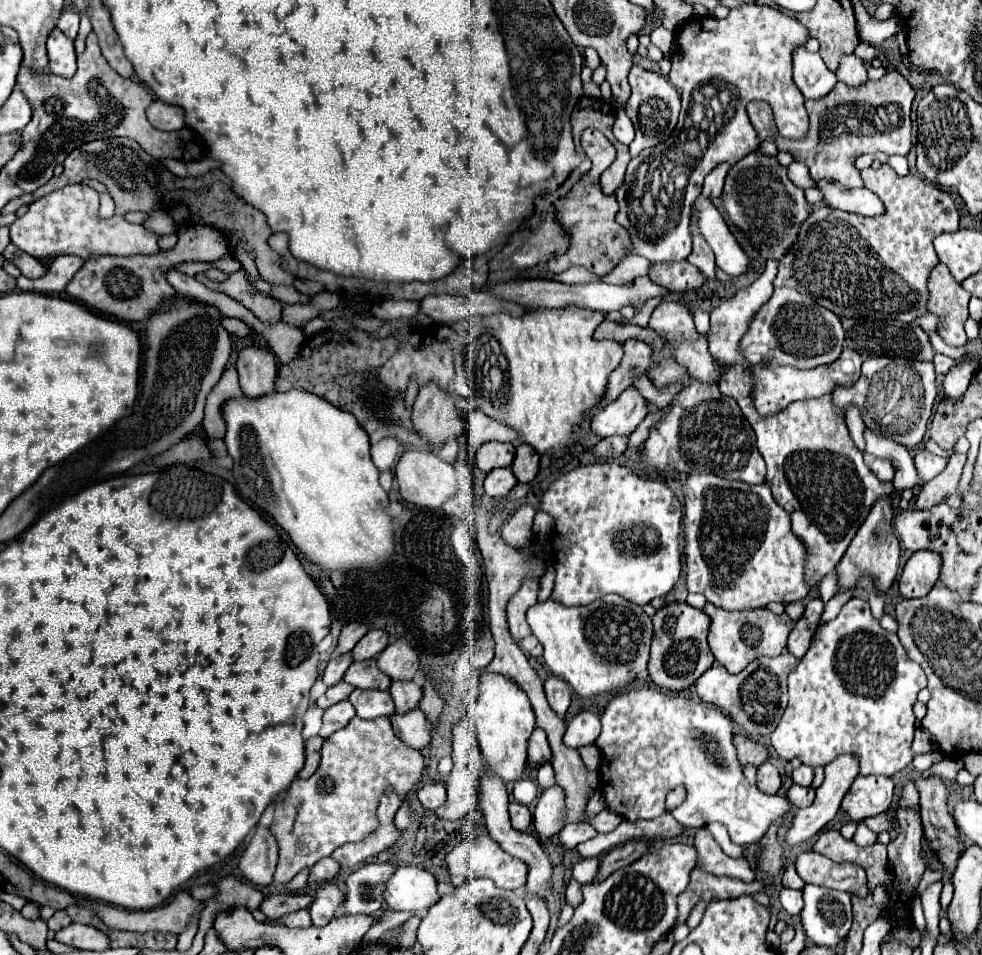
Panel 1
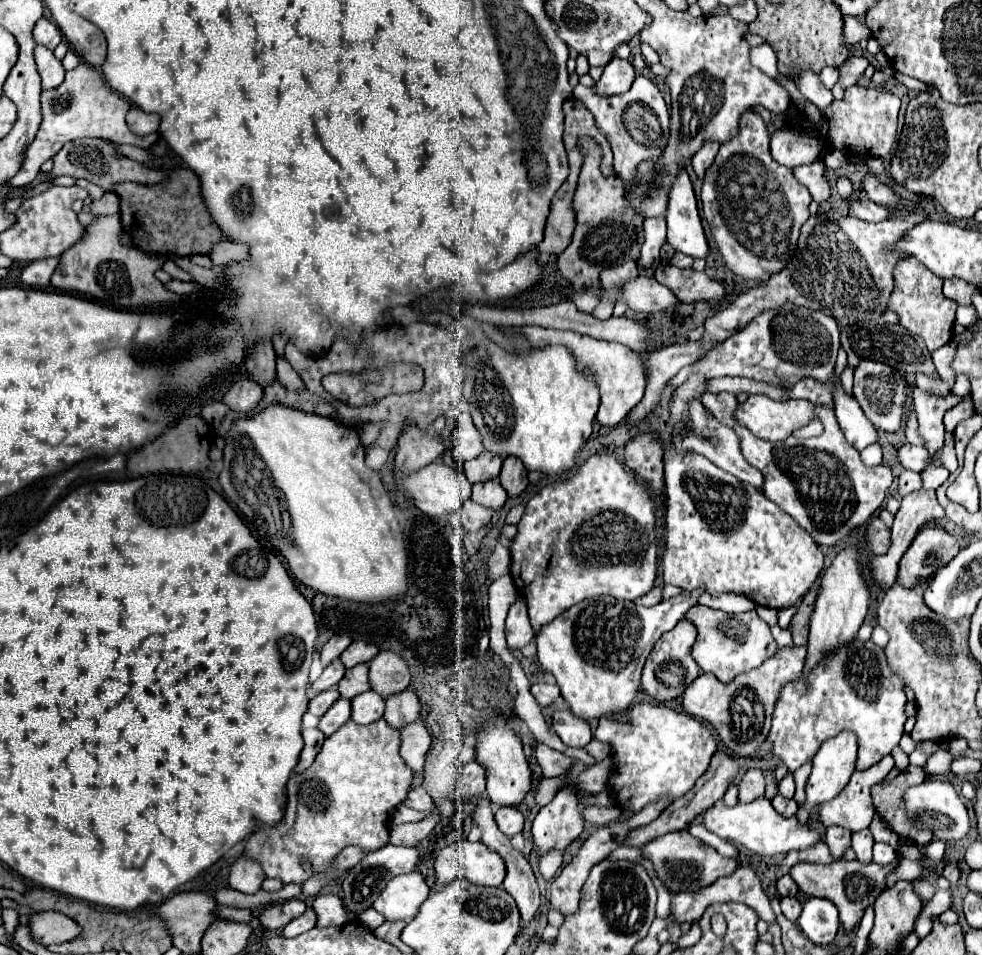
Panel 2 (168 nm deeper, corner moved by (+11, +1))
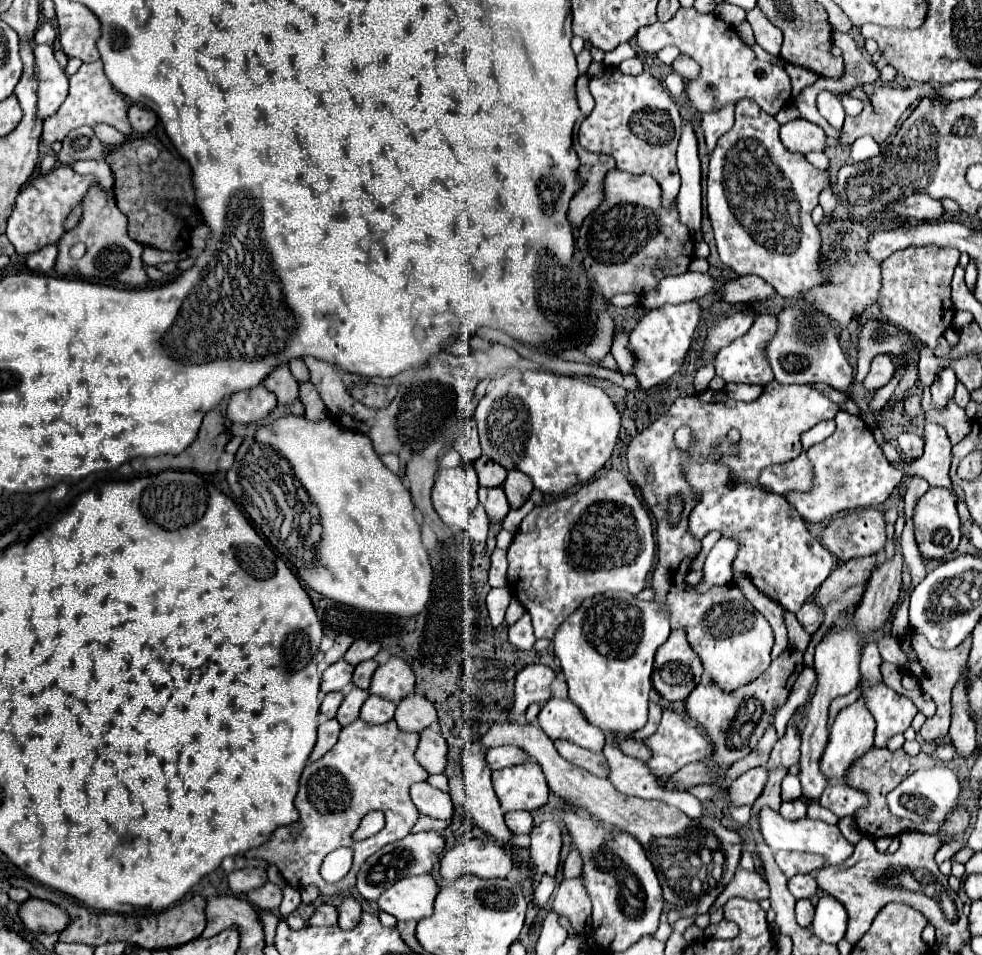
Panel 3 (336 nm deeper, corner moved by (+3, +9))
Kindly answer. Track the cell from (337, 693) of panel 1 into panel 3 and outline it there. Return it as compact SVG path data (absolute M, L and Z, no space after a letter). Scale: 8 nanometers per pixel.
M333 691L329 695L325 695L325 699L321 701L321 709L319 713L325 717L325 719L333 719L337 715L337 709L343 701L343 693L341 691Z

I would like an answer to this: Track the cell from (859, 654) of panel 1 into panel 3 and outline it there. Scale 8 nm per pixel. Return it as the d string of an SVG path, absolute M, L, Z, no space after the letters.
M863 679L861 695L865 695L867 709L877 721L875 747L883 747L889 737L893 737L895 733L903 733L911 725L913 717L917 715L917 707L911 699L895 693L885 683L879 683L871 689L865 683L867 681Z

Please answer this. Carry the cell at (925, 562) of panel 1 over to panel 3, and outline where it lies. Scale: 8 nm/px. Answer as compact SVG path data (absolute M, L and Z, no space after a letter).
M931 487L913 509L913 525L915 525L915 541L925 559L941 559L951 555L961 539L961 521L957 515L957 499L951 489Z

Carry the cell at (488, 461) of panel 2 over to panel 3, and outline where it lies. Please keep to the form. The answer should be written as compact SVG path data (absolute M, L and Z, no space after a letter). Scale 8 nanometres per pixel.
M485 455L475 461L475 471L479 475L481 487L501 487L507 477L507 471L501 469L497 463L489 461L489 457L485 457Z

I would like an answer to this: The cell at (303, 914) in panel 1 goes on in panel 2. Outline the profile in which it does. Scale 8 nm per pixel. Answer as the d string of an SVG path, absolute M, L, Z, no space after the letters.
M309 907L303 915L299 915L297 919L293 919L291 923L285 925L283 937L297 937L297 935L301 935L301 933L313 929L313 927L315 927L315 913L313 913L313 909Z

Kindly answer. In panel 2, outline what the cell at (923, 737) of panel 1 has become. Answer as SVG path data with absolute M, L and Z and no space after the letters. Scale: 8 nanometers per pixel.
M883 757L877 765L855 771L847 783L847 787L835 797L835 801L827 801L819 805L819 815L825 827L839 825L849 831L859 831L869 827L871 817L875 815L871 787L881 783L885 775L893 769L893 757Z

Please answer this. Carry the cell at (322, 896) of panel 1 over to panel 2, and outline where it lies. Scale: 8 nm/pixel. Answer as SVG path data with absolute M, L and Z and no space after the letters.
M333 893L317 895L313 901L313 911L317 915L317 927L341 927L347 923L347 913L343 901Z

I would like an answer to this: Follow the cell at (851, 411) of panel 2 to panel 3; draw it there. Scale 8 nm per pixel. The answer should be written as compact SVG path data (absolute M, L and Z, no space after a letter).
M795 303L783 309L779 315L779 331L767 345L767 359L779 383L827 383L833 389L845 391L853 383L853 367L845 359L839 339L833 333L833 323L821 311Z

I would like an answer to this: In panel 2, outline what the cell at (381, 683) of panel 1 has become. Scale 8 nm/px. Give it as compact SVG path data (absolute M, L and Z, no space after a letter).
M359 663L359 665L347 669L343 679L337 683L337 689L339 689L341 697L345 697L345 699L353 699L355 695L369 691L371 683L367 679L367 663Z

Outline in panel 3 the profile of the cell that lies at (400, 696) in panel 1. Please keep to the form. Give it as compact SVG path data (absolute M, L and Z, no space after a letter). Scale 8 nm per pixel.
M411 693L405 701L397 705L395 721L405 733L421 733L437 721L437 713L431 701L427 701L423 695Z

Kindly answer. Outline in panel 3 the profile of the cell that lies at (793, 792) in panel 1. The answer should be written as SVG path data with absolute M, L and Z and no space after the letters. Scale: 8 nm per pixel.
M797 799L797 801L785 801L779 809L779 815L789 819L789 821L797 821L797 819L803 819L807 815L807 803L803 799Z

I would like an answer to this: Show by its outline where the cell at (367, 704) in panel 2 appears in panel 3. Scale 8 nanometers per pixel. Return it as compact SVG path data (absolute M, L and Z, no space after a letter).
M369 695L369 699L361 707L361 719L367 721L369 725L381 725L381 723L387 723L389 719L393 719L395 709L397 709L397 705L393 705L393 701L383 701L381 697Z

